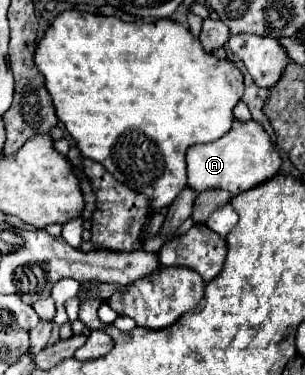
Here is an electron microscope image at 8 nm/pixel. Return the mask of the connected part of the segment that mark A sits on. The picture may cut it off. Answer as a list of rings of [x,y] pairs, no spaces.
[[[234,119],[230,131],[204,145],[192,145],[186,153],[186,169],[188,169],[188,187],[200,193],[200,189],[212,189],[220,187],[230,191],[230,195],[244,193],[264,179],[270,179],[280,169],[280,155],[272,149],[270,137],[264,131],[264,127],[250,119],[250,121],[238,121]]]

